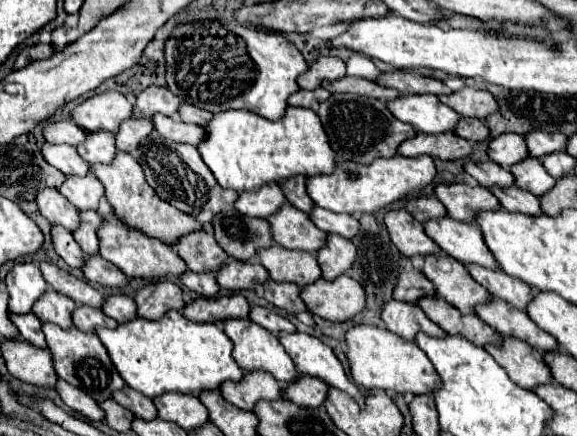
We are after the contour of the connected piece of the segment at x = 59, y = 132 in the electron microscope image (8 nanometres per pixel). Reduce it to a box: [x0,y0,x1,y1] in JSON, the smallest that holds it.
[44,121,86,145]

